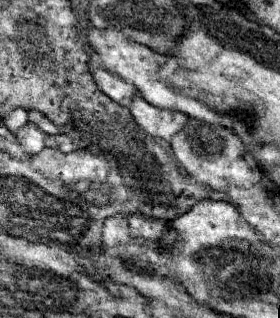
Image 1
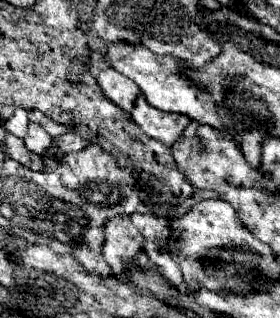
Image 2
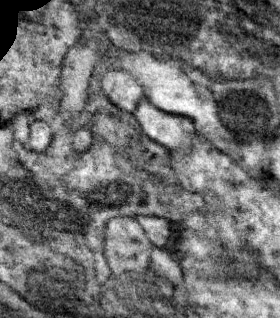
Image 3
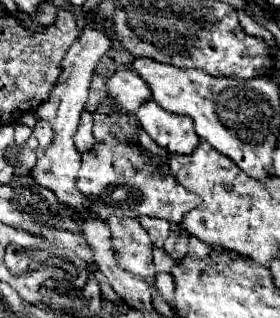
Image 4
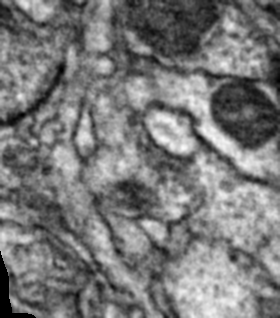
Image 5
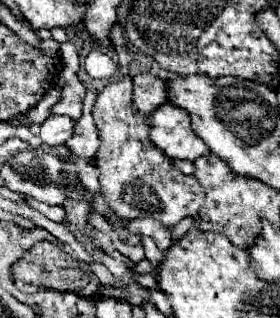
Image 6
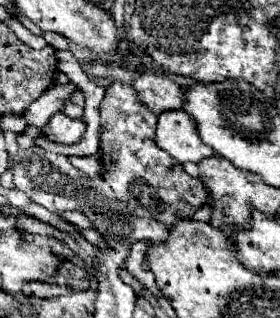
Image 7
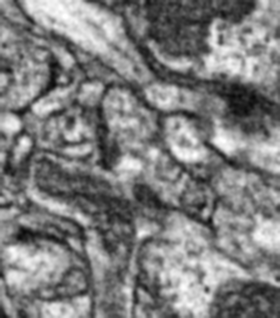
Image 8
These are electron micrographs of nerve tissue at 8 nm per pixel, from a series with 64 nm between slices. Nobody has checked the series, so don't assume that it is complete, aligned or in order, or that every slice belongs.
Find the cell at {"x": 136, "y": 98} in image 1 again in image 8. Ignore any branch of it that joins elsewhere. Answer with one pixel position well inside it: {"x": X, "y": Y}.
{"x": 183, "y": 135}

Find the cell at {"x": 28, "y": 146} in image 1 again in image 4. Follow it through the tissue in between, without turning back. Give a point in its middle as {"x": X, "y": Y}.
{"x": 44, "y": 133}

